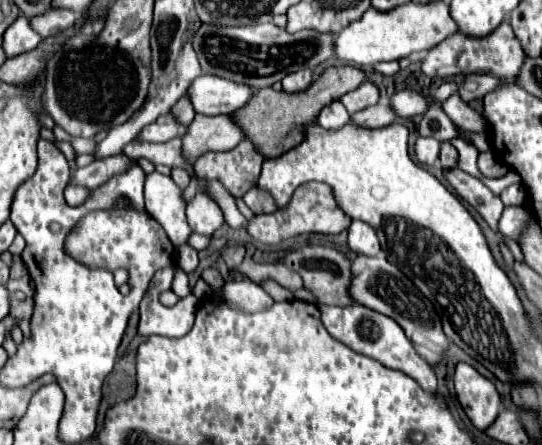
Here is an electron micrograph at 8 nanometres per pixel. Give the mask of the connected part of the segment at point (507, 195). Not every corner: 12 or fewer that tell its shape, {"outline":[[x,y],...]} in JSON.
{"outline":[[521,188],[503,190],[501,200],[505,206],[521,206],[525,194]]}

